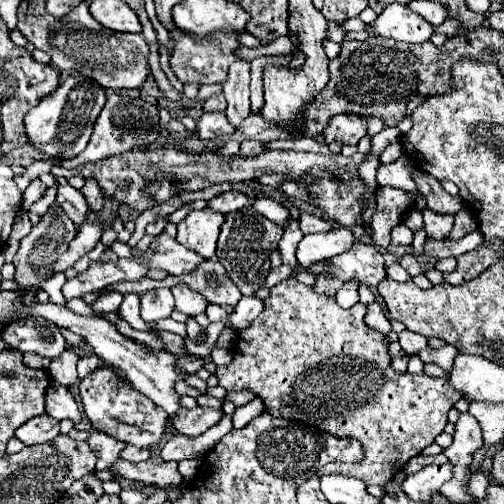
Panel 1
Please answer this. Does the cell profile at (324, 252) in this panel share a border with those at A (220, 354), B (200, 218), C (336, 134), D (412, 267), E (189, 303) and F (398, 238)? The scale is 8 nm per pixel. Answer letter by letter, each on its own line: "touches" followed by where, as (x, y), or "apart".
A: apart
B: apart
C: apart
D: apart
E: apart
F: apart

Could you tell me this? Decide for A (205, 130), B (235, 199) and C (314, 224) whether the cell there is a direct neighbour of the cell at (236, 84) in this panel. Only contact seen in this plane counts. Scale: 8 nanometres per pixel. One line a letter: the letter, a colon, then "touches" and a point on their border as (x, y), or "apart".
A: touches (228, 120)
B: apart
C: apart

